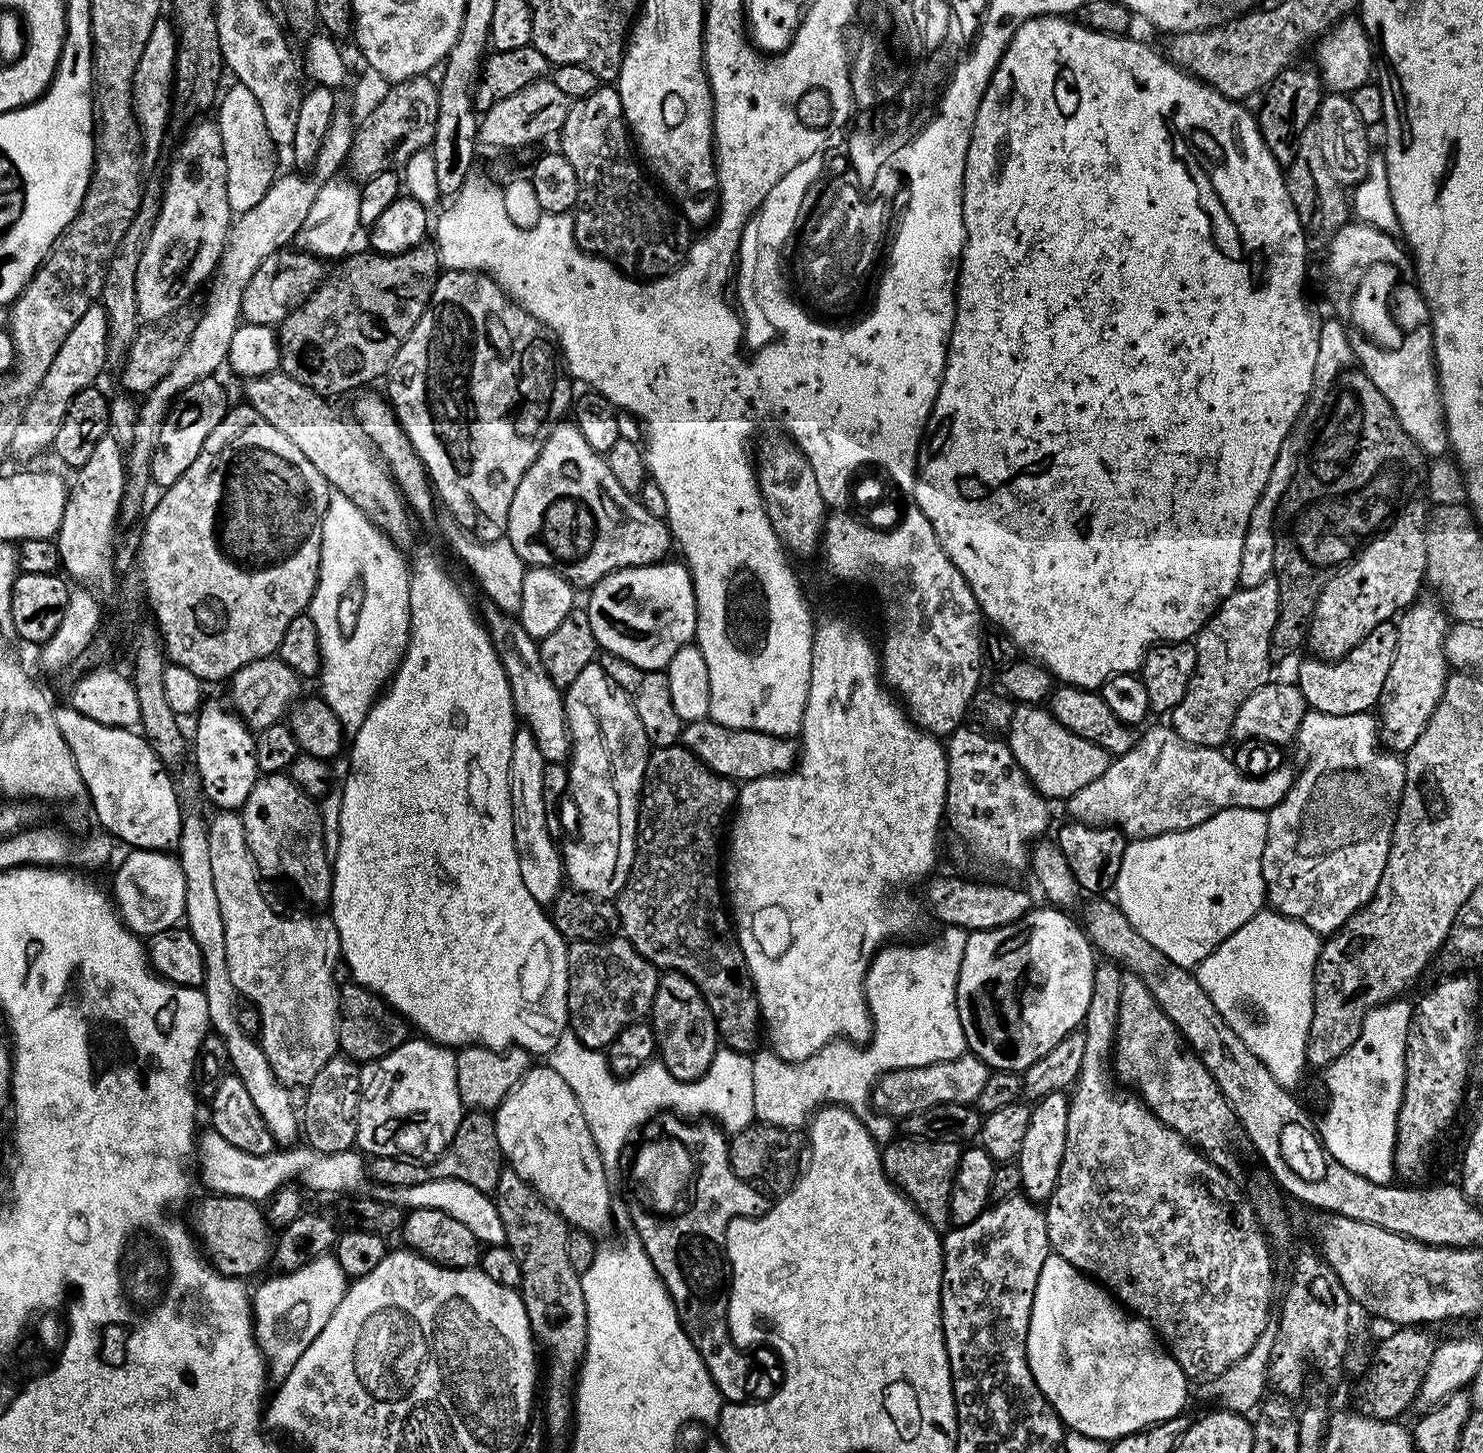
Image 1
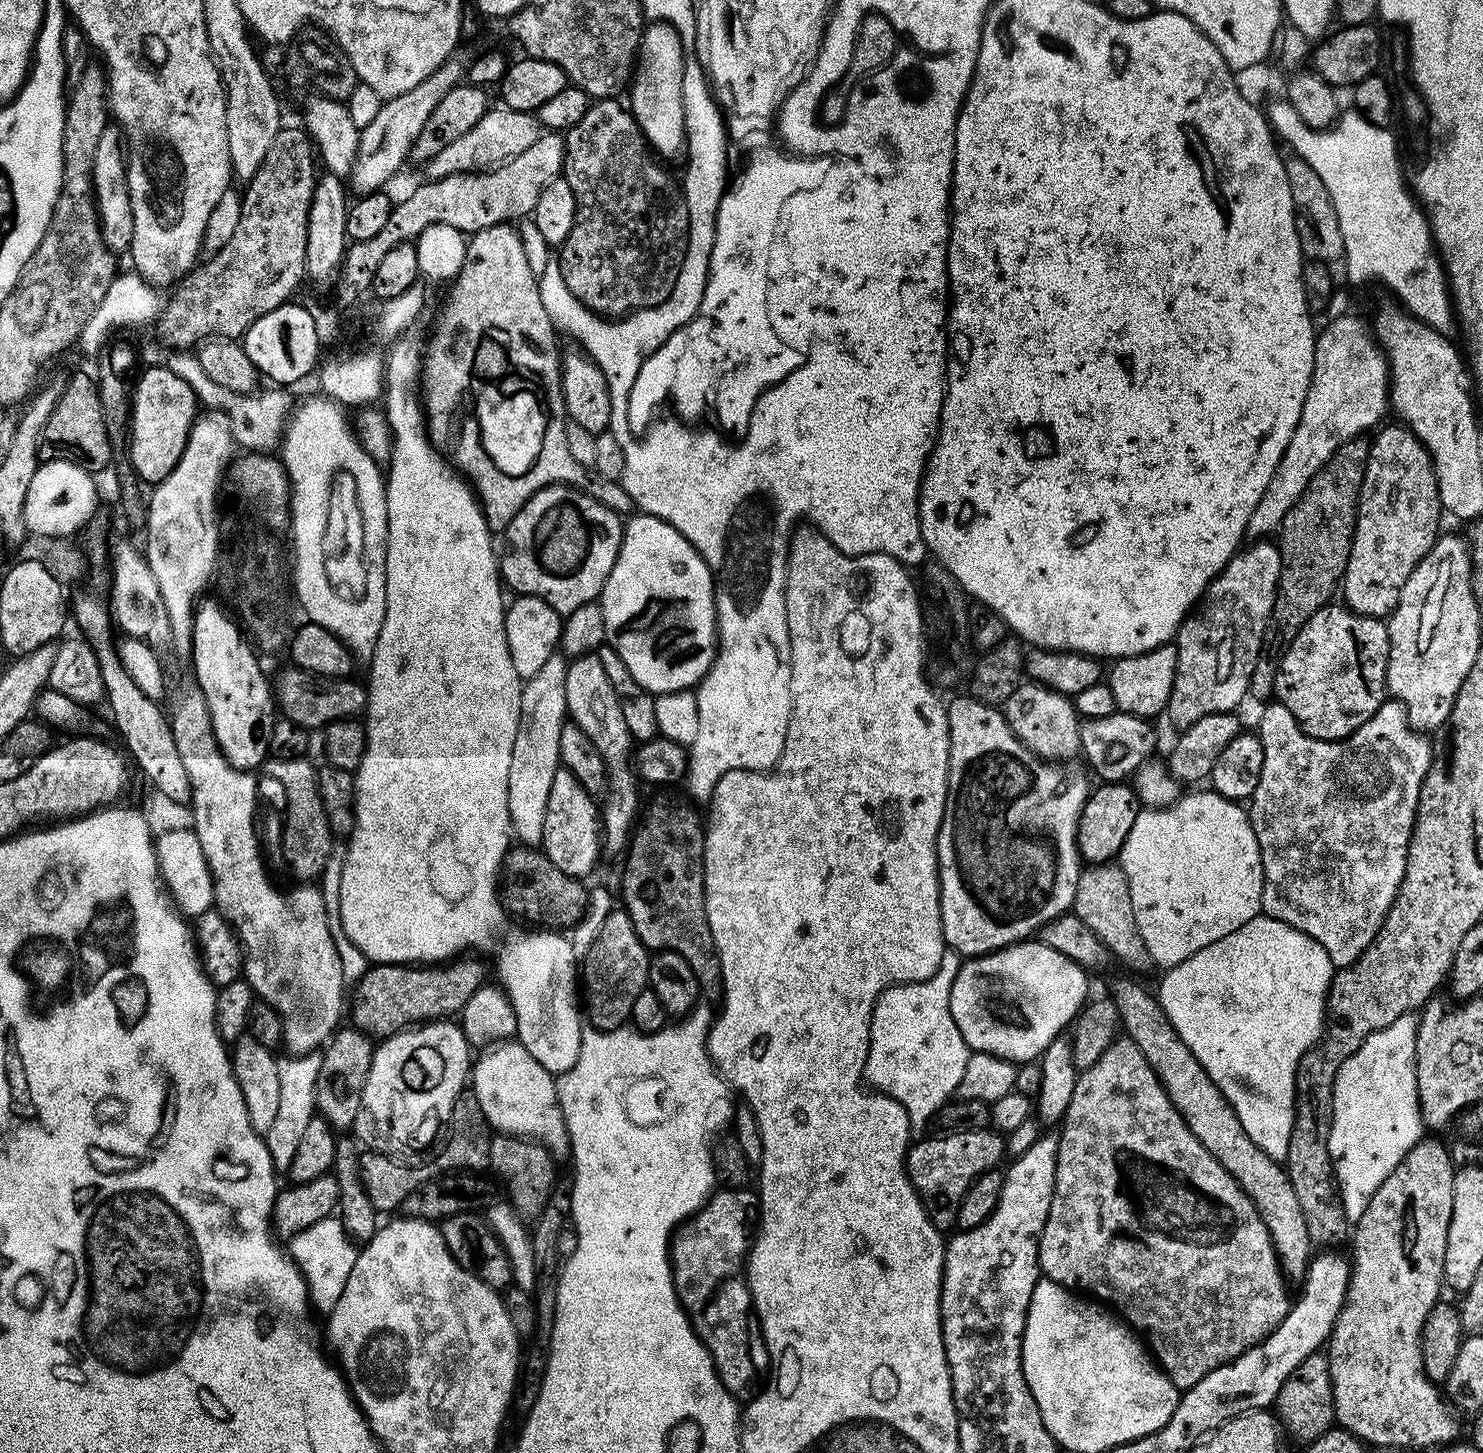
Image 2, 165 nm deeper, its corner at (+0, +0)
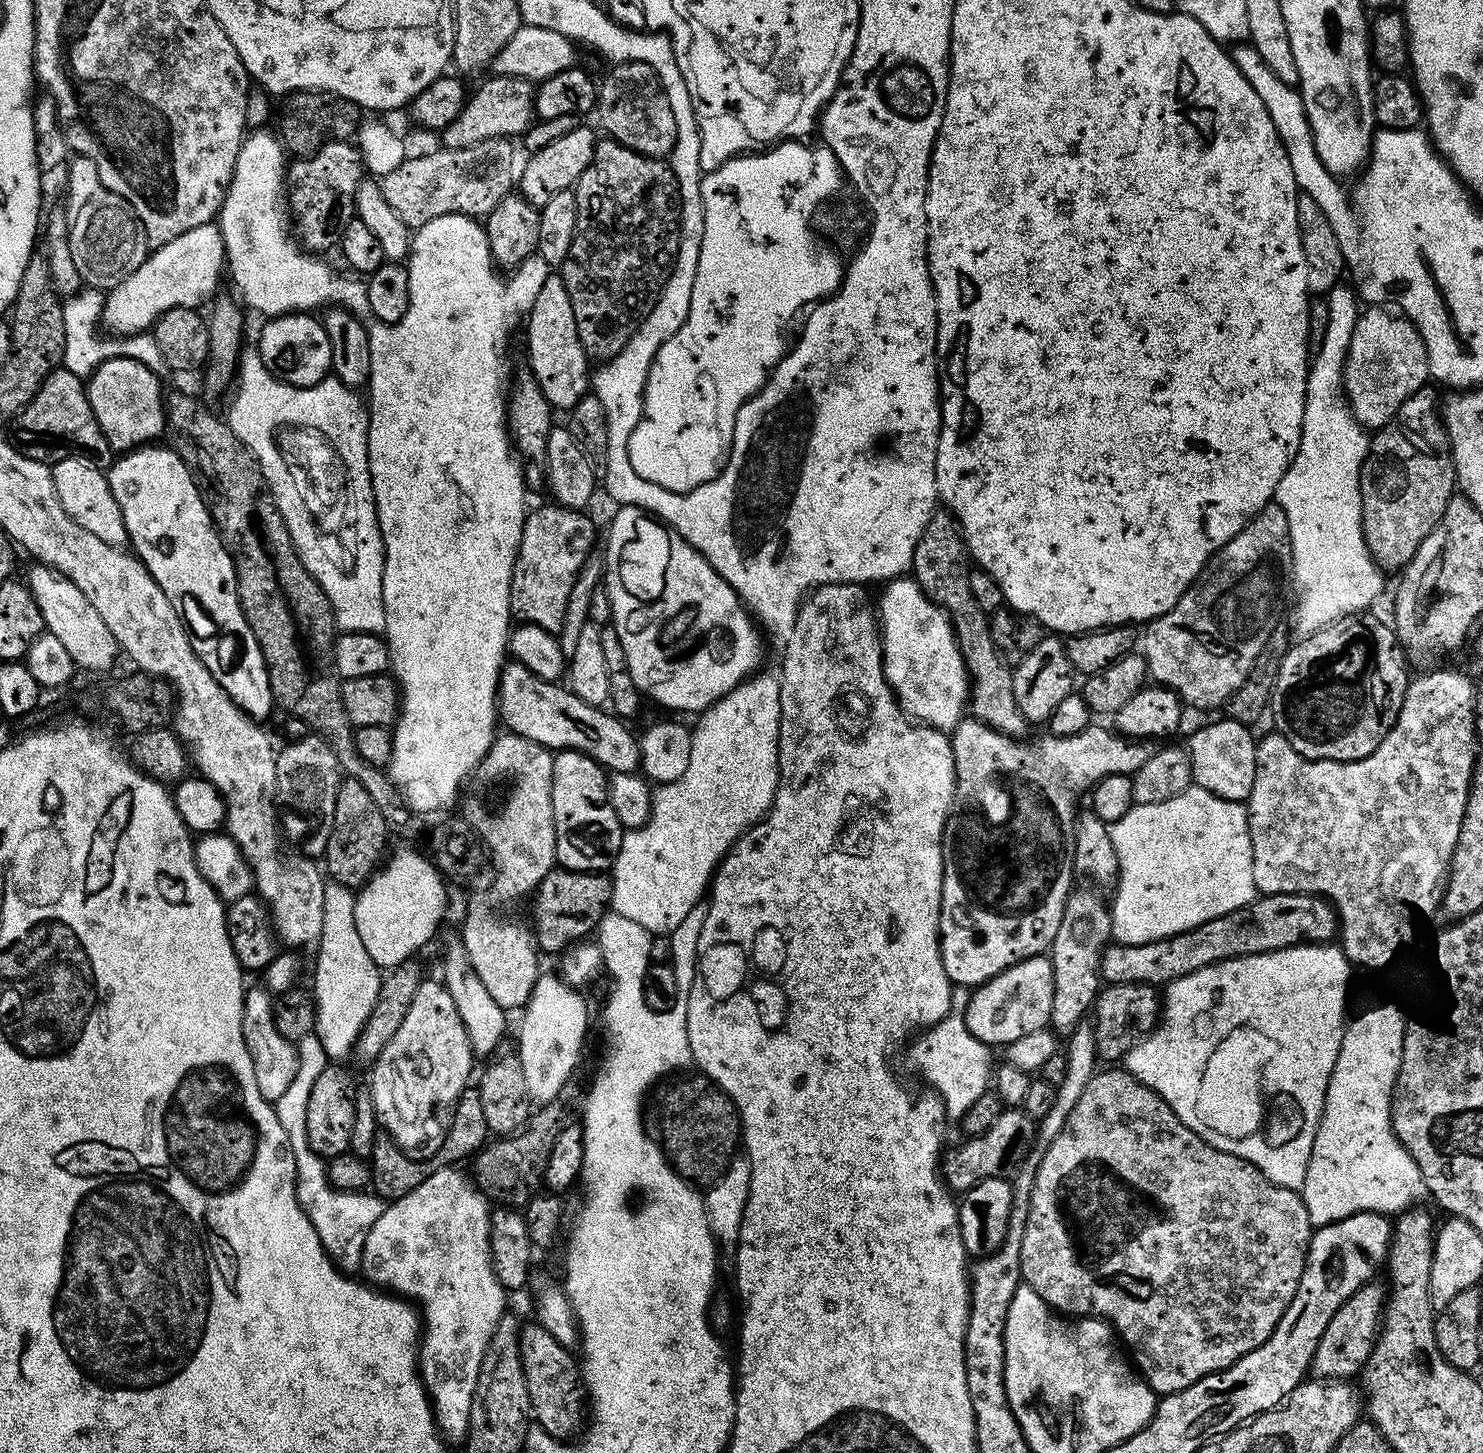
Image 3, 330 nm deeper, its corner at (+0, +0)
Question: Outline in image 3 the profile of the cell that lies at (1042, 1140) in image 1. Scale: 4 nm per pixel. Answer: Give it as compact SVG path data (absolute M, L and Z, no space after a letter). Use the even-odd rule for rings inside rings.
M1076 886L1068 893L1068 901L1062 910L1062 922L1058 922L1058 934L1054 934L1050 949L1054 998L1050 1002L1048 1023L1060 1038L1071 1036L1076 1027L1093 1011L1102 987L1100 956L1112 940L1112 914L1109 905L1100 898L1099 891L1088 888Z

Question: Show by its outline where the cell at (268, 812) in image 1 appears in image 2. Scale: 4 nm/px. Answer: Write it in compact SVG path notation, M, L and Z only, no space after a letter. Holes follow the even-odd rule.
M301 757L289 760L269 758L262 765L262 772L276 780L277 786L284 791L284 804L288 807L288 813L284 816L284 860L292 867L293 874L300 882L316 882L321 879L334 841L333 830L328 825L326 810L318 794L317 771L317 765Z

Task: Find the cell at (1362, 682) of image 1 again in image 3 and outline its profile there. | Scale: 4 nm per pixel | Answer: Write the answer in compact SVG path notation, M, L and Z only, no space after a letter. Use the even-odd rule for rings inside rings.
M1365 610L1338 618L1333 624L1328 624L1325 628L1319 628L1314 634L1297 639L1282 658L1276 681L1272 687L1270 717L1272 716L1273 722L1276 723L1273 724L1275 731L1284 736L1286 742L1290 742L1290 746L1294 746L1294 750L1298 750L1298 754L1302 754L1307 760L1361 760L1366 758L1376 749L1378 742L1382 742L1385 734L1392 729L1398 714L1402 710L1402 702L1410 679L1409 665L1406 663L1405 653L1396 638L1393 625L1391 623L1383 624L1378 617L1371 616L1372 614L1371 611Z

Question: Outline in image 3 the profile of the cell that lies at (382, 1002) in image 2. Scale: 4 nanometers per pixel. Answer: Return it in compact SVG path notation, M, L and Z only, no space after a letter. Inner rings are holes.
M553 870L537 886L531 897L534 939L539 951L560 954L569 946L583 941L587 934L595 933L598 922L612 903L612 877L595 872L569 872Z

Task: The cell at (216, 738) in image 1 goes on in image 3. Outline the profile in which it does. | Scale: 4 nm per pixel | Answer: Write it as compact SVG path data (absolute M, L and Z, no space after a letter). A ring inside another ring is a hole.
M153 442L117 455L106 470L110 494L114 494L114 502L118 502L118 510L126 526L128 544L136 559L146 566L154 582L158 582L162 594L170 598L170 606L174 606L180 621L188 630L190 646L208 667L210 674L214 674L218 686L222 686L222 690L244 712L257 714L273 710L271 686L262 650L240 605L232 553L225 547L221 533L213 523L205 493L202 490L200 493L187 462L174 449L160 446Z

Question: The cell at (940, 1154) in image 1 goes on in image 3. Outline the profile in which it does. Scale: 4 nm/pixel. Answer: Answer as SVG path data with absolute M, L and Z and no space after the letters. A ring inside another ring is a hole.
M1008 1106L1003 1112L998 1114L994 1126L986 1130L986 1134L981 1136L969 1136L961 1139L961 1144L957 1148L952 1148L943 1153L940 1162L940 1175L947 1187L953 1193L963 1194L972 1188L978 1182L986 1178L997 1175L1001 1171L1000 1167L1004 1164L1004 1155L1017 1144L1018 1147L1024 1148L1034 1136L1034 1124L1026 1113L1019 1107Z

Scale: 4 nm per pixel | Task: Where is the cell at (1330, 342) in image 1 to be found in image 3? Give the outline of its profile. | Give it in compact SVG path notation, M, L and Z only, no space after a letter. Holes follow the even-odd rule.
M1368 306L1356 320L1354 334L1344 359L1344 394L1359 424L1378 430L1394 418L1398 406L1429 383L1428 355L1422 334L1399 310L1388 306Z

